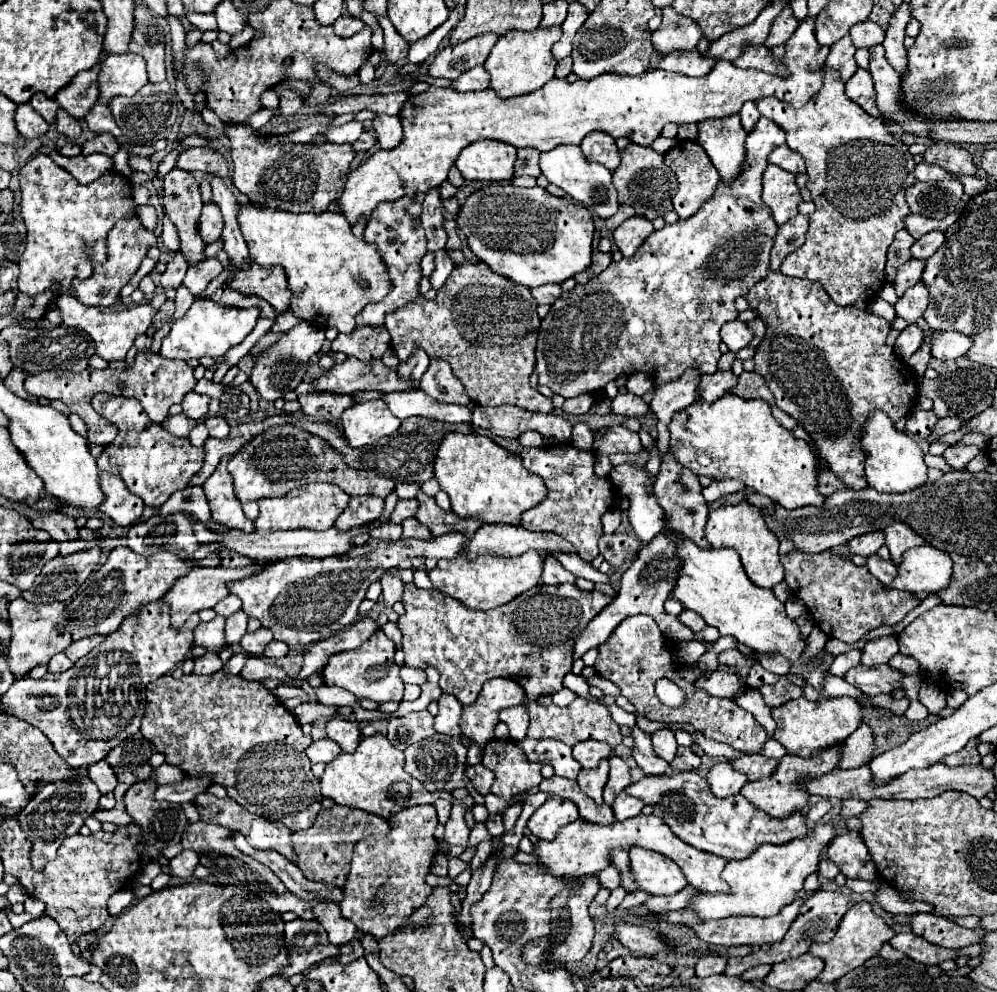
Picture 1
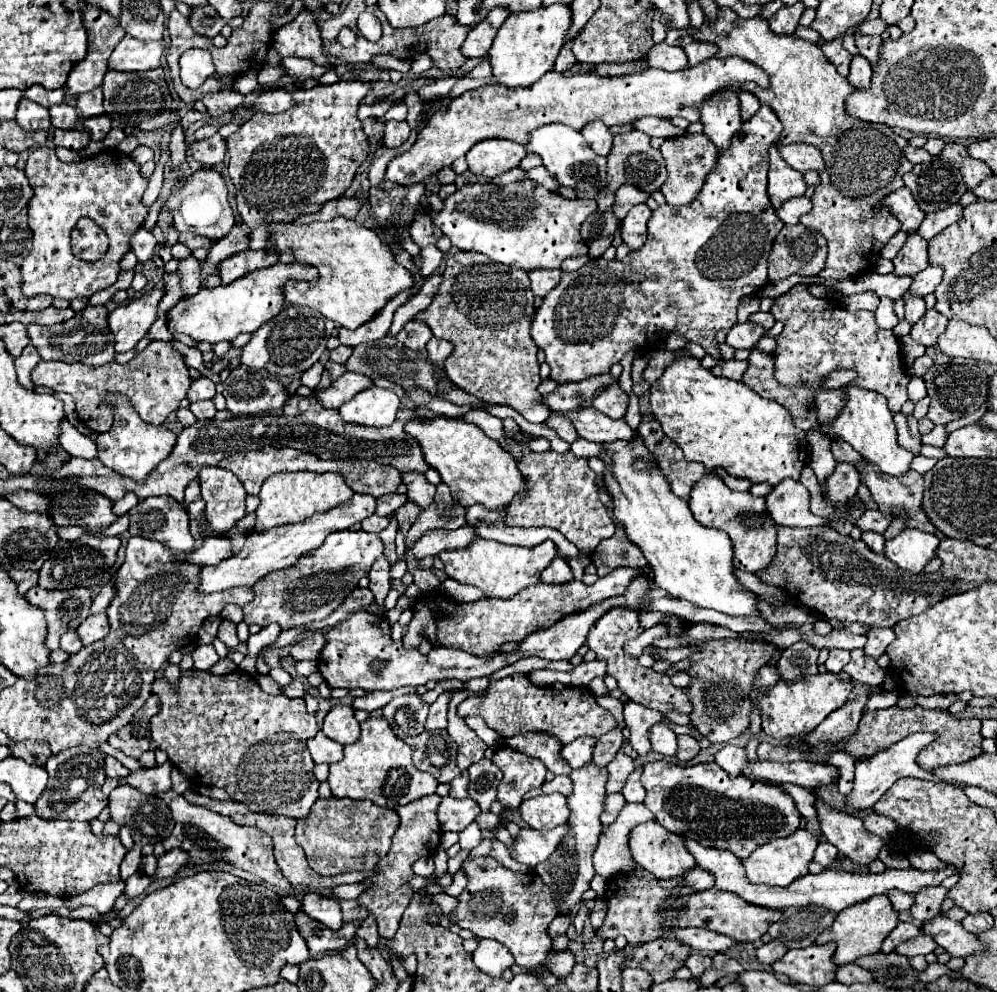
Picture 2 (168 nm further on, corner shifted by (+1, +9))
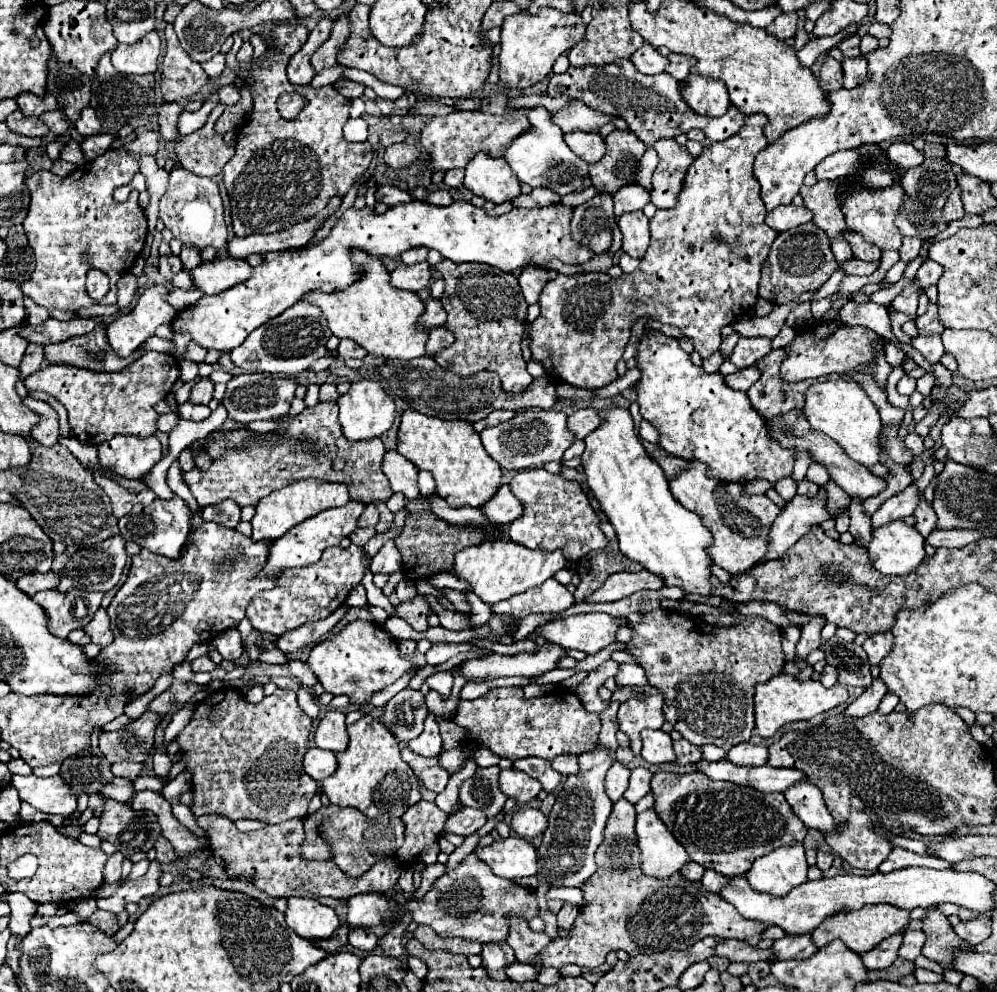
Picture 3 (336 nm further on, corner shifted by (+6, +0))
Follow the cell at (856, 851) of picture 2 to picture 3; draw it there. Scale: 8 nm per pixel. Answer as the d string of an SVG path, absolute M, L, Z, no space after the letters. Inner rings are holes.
M808 780L798 782L790 786L790 790L784 792L788 804L792 806L794 814L808 826L818 828L820 832L830 832L834 820L830 818L830 812L822 800L822 792L818 786L810 784Z

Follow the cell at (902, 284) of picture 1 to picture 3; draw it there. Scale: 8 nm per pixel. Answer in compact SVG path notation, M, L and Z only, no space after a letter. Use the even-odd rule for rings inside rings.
M912 236L912 238L902 238L902 246L900 246L900 260L904 262L910 262L914 260L918 254L920 254L920 248L922 248L922 238L918 236Z

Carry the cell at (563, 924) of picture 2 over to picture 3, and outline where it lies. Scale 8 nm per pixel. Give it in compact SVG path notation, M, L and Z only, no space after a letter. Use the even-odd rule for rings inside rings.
M564 902L562 910L558 912L558 928L568 930L568 928L574 924L574 920L576 920L578 910L580 910L580 906L576 906L576 904L572 904L572 902Z

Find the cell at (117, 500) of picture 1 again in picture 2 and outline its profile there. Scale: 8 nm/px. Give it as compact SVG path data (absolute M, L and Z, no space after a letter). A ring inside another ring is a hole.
M63 421L63 449L67 449L71 455L79 455L83 459L97 459L97 447L95 441L81 435L69 421Z

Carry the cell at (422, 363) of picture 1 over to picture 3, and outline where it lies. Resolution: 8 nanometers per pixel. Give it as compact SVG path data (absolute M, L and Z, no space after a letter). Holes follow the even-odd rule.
M428 296L426 300L426 314L422 314L422 326L426 326L426 330L440 326L446 322L446 312L442 310L442 302Z

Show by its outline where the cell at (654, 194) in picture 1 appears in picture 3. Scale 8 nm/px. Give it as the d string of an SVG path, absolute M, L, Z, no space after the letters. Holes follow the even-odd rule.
M614 130L604 138L604 142L606 142L606 154L596 164L590 164L590 180L598 188L598 192L608 190L610 194L614 194L622 186L636 182L636 172L640 170L640 158L646 146L642 146L642 142L630 130Z

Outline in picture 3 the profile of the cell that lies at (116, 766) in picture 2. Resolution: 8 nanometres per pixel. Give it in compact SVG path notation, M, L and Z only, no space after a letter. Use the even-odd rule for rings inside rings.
M118 762L118 764L112 764L112 774L134 780L140 776L142 768L144 768L144 764L140 764L140 762Z

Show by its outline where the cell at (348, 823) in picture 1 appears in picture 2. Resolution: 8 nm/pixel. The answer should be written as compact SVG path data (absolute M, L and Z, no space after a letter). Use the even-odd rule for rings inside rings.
M317 799L309 817L299 819L295 839L305 849L309 867L325 877L347 871L371 871L379 857L391 847L391 837L399 825L399 815L391 809L381 809L371 801L351 799Z

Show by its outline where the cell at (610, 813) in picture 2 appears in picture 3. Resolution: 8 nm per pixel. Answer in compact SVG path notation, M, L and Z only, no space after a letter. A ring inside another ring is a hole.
M620 798L612 806L604 840L594 856L598 868L582 884L584 898L578 918L566 938L556 938L538 954L538 960L534 960L536 968L562 968L566 964L596 968L606 962L606 954L612 950L624 950L630 956L656 954L662 950L686 950L706 936L718 936L724 940L736 938L752 946L762 940L768 924L742 918L730 902L720 894L708 892L700 882L690 882L680 872L662 880L646 876L640 868L642 860L634 824L634 804Z

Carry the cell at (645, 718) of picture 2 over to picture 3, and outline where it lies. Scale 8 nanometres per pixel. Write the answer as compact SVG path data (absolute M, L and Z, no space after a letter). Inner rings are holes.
M662 694L654 696L634 696L628 702L620 704L618 710L618 726L630 738L630 748L638 756L642 750L640 732L644 728L662 728Z

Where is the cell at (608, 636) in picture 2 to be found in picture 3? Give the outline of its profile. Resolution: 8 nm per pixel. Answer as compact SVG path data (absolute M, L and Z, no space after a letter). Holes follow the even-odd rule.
M598 612L548 620L536 628L548 642L560 644L562 648L576 648L586 654L596 654L600 648L614 642L616 630L616 618Z

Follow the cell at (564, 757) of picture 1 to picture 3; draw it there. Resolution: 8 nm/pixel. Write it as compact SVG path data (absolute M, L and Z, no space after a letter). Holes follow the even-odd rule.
M542 758L514 760L514 768L518 768L522 772L526 772L528 776L536 778L544 786L546 792L552 792L560 784L560 780L562 780L562 776L550 766L550 762L548 760L542 760Z

